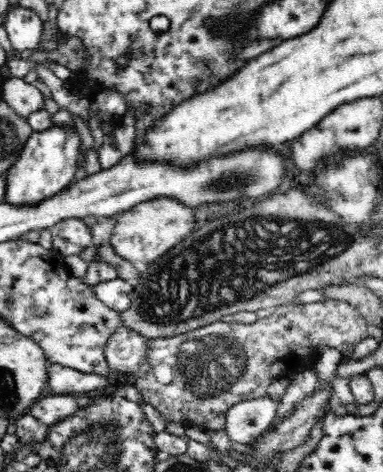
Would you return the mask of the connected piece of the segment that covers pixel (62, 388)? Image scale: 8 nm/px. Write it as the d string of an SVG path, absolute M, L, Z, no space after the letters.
M60 364L48 366L48 385L55 395L83 395L85 392L104 390L108 386L105 376L83 373Z

